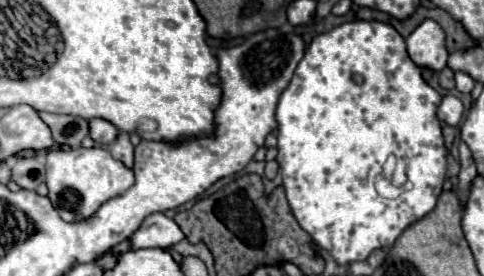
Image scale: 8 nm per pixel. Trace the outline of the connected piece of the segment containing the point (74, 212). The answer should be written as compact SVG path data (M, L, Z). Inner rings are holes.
M91 147L91 149L69 149L69 151L47 151L47 189L51 191L47 197L51 199L55 211L59 213L61 219L65 221L77 221L77 219L87 219L89 215L93 215L93 211L97 211L97 207L101 207L105 201L123 195L131 185L133 185L133 171L127 169L121 161L115 161L111 157L109 151L105 151L103 147Z

